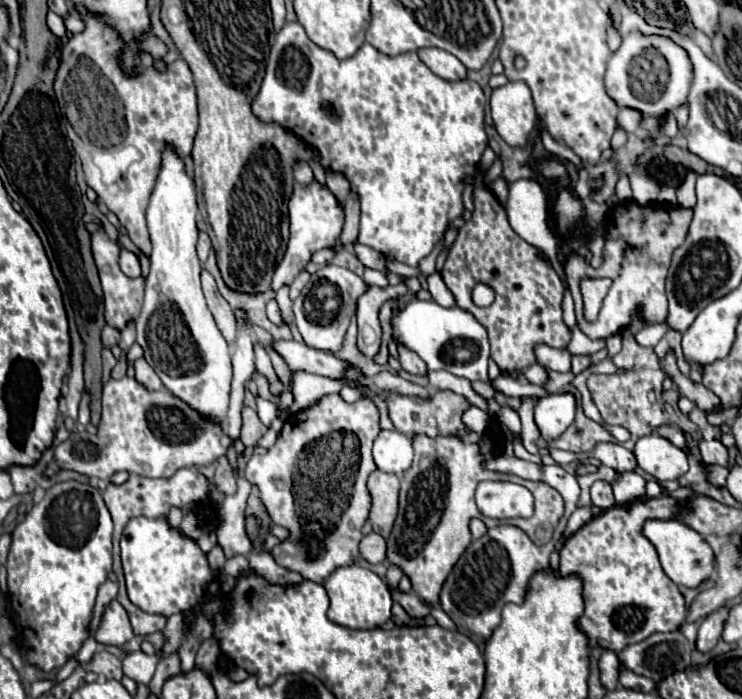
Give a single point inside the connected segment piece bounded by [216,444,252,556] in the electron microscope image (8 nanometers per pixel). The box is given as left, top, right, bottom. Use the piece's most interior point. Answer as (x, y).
(231, 536)

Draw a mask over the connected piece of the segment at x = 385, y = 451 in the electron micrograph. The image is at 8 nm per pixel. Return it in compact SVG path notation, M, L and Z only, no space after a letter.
M380 430L380 434L374 440L372 454L380 470L386 470L398 476L402 476L410 468L414 458L410 440L400 430Z

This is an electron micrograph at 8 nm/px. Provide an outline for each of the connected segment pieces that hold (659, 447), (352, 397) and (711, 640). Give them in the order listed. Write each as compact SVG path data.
M658 434L640 438L634 446L638 466L656 480L676 480L688 472L688 456Z
M345 386L340 390L340 396L342 396L343 400L348 403L354 403L359 399L371 394L372 390L368 386L362 386L359 388L351 388Z
M722 606L720 610L716 610L714 614L706 616L706 620L702 620L700 624L700 630L698 630L698 638L696 638L696 648L700 652L710 652L716 642L720 640L722 636L722 622L726 620L726 606Z

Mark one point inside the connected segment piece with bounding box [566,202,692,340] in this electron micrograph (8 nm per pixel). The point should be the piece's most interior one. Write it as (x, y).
(640, 241)

